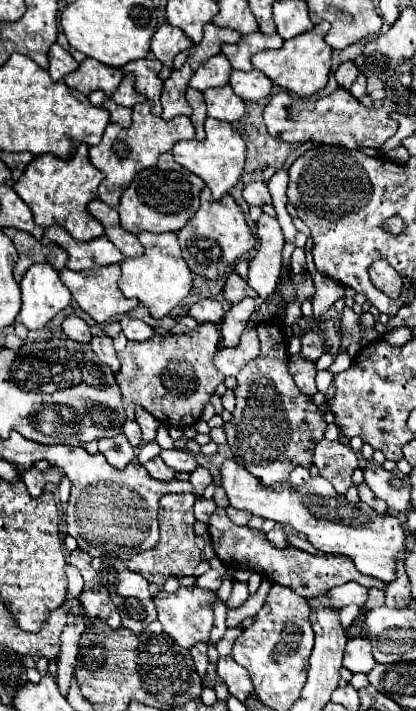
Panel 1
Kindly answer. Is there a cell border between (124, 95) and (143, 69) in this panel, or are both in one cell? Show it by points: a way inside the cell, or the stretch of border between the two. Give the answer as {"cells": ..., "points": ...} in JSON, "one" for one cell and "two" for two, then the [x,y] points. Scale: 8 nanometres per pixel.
{"cells":"two","points":[[124,74],[132,73],[132,75],[135,75],[134,87],[139,94],[148,98],[148,101]]}

